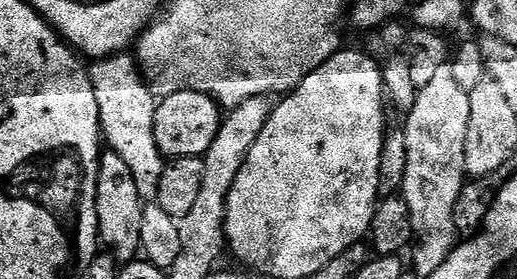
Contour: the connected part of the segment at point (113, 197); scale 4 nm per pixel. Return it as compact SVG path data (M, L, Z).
M110 151L104 152L99 161L99 187L97 189L97 219L102 244L120 262L136 260L140 256L142 243L141 225L145 208L143 196L137 191L137 179L129 171L125 159Z

